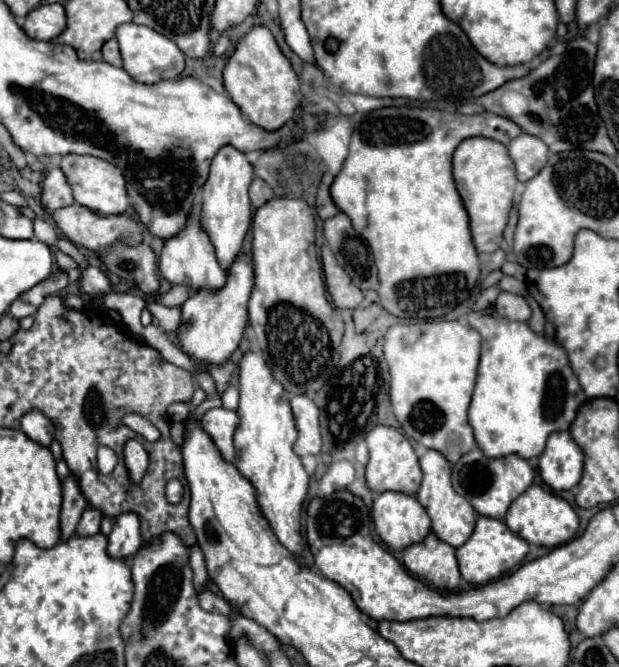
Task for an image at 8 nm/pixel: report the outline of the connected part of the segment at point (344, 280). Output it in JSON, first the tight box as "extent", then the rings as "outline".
{"extent":[321,247,363,309],"outline":[[[321,247],[321,261],[323,261],[323,273],[325,273],[325,285],[327,291],[339,309],[353,309],[363,301],[363,293],[351,285],[351,277],[339,269],[339,263],[335,261],[335,255],[331,253],[329,247]]]}

